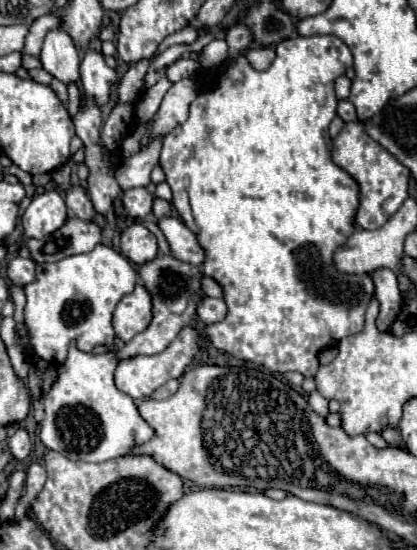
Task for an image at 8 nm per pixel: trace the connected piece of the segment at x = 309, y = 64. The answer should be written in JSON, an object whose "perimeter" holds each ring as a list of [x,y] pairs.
{"perimeter":[[[316,35],[316,37],[290,37],[282,41],[276,47],[276,59],[266,71],[256,71],[244,55],[238,55],[230,61],[216,77],[210,77],[204,85],[204,89],[198,93],[198,97],[190,105],[188,121],[172,129],[164,141],[162,141],[162,153],[160,153],[160,165],[166,173],[166,183],[172,189],[172,203],[179,216],[196,235],[202,247],[206,247],[206,263],[202,265],[204,273],[212,279],[216,279],[224,287],[224,301],[228,305],[228,315],[224,321],[208,325],[204,329],[204,335],[212,341],[212,345],[220,351],[226,351],[238,359],[252,361],[256,365],[262,365],[270,371],[286,373],[286,371],[298,371],[304,377],[314,377],[314,371],[318,371],[320,361],[318,355],[326,347],[336,347],[340,339],[348,335],[356,335],[364,329],[364,313],[366,307],[374,295],[374,283],[370,275],[338,275],[334,267],[330,267],[330,255],[334,253],[334,247],[350,235],[350,231],[356,229],[354,215],[358,209],[358,183],[342,171],[338,165],[332,163],[330,149],[332,139],[328,135],[328,125],[336,117],[336,93],[334,93],[334,81],[346,73],[346,69],[352,67],[352,55],[350,49],[334,35]]]}

